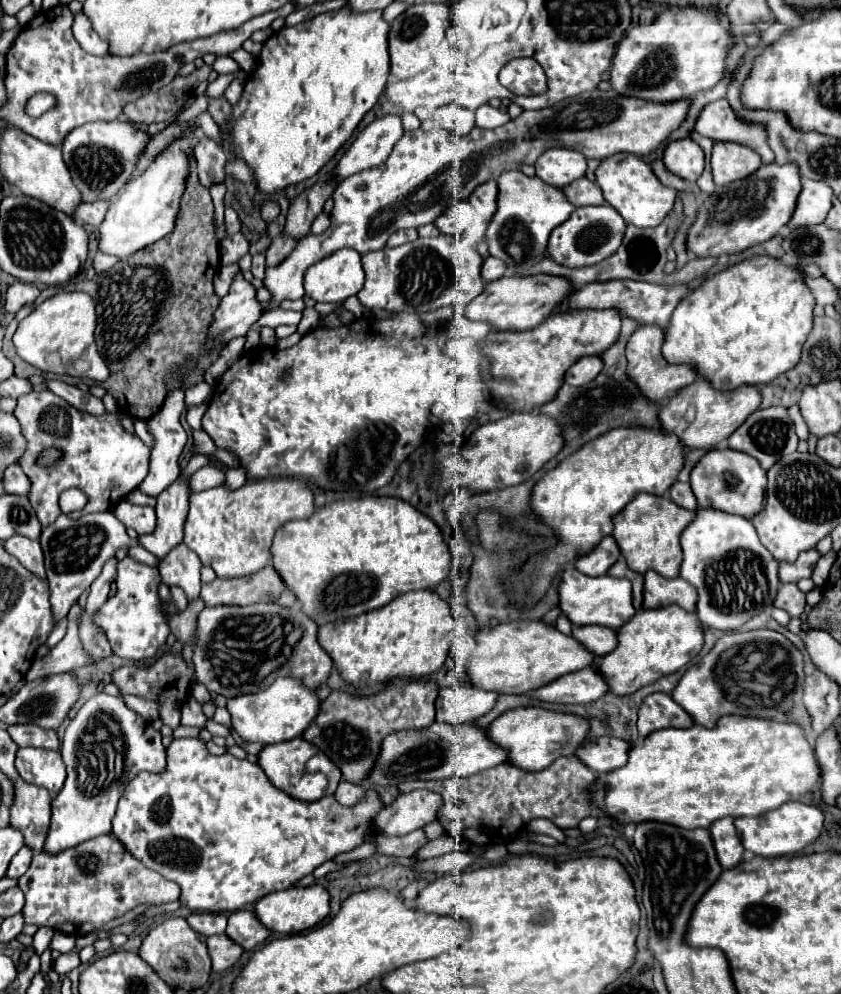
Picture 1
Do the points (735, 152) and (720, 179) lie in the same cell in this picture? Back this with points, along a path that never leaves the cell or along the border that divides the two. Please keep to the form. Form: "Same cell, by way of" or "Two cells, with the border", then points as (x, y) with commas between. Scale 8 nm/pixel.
Same cell, by way of (726, 178)

